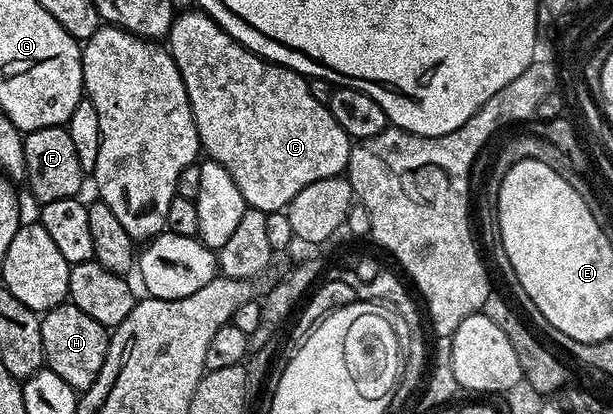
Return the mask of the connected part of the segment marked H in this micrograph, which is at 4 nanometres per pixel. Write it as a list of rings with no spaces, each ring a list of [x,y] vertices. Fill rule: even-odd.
[[[63,303],[54,309],[47,309],[41,314],[42,350],[46,356],[45,368],[56,371],[68,387],[75,391],[84,391],[96,383],[96,375],[100,375],[100,367],[104,367],[104,359],[108,355],[110,333],[107,326],[96,323],[92,315],[84,315],[80,307],[72,303]]]

